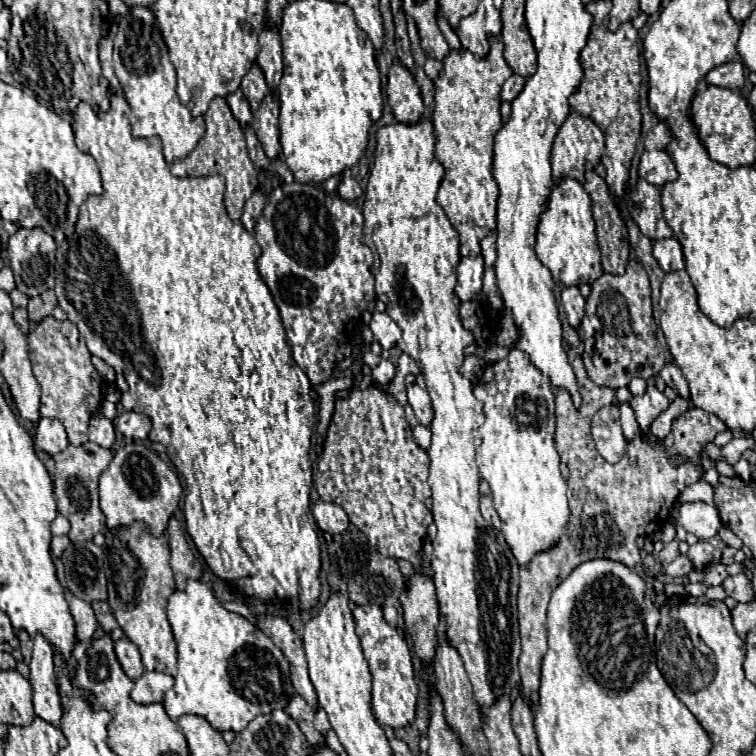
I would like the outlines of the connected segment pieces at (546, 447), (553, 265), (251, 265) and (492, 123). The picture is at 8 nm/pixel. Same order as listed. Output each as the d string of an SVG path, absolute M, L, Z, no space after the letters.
M510 349L508 355L484 367L480 381L474 385L474 397L484 403L486 421L480 427L480 447L476 449L476 463L482 479L490 483L496 511L502 519L502 535L510 545L520 565L526 565L540 549L556 545L568 523L566 479L560 475L560 457L554 445L554 391L550 379L532 365L530 355L520 349Z
M560 181L558 185L554 185L554 189L550 193L548 209L540 217L538 239L536 239L536 255L550 269L550 273L556 279L560 279L560 283L564 287L570 287L570 285L578 287L582 283L592 285L604 273L602 265L600 265L600 247L598 247L598 241L596 241L596 225L594 225L594 219L592 219L590 195L584 191L584 187L578 181Z
M110 89L110 111L94 113L86 101L80 101L74 109L74 135L76 145L88 155L96 157L102 175L102 195L94 195L84 201L78 213L78 223L74 227L70 251L68 251L68 269L56 269L56 287L54 293L58 297L60 309L68 315L68 319L78 327L84 335L86 345L92 355L104 359L108 365L118 367L124 373L130 395L138 401L136 411L146 413L152 419L150 439L166 445L166 453L176 469L184 475L186 481L186 499L184 499L184 517L186 529L196 543L198 551L204 555L210 569L230 581L236 591L242 591L248 597L258 597L262 601L268 599L296 599L290 609L310 609L316 605L320 595L320 541L316 529L310 523L310 485L312 485L312 463L308 457L310 451L310 423L316 423L316 407L310 397L310 381L306 373L292 359L292 351L286 341L286 333L282 327L282 319L278 307L262 281L256 269L256 257L260 257L260 247L242 223L236 223L228 217L224 207L224 177L208 175L208 177L174 177L170 173L168 163L162 155L160 139L136 139L132 135L132 127L128 121L130 105L124 95L114 93Z
M492 37L490 45L492 45L492 49L484 59L476 59L466 49L452 51L444 59L444 69L440 71L440 77L434 81L434 85L436 85L436 107L432 113L432 121L434 121L434 131L438 137L436 159L446 169L446 175L440 183L436 201L442 205L442 209L448 215L448 221L454 225L454 229L460 235L460 255L462 257L476 257L480 253L480 241L496 229L498 185L492 177L492 147L494 147L494 135L502 127L500 89L502 89L502 83L512 75L512 69L508 67L508 63L504 59L502 39Z

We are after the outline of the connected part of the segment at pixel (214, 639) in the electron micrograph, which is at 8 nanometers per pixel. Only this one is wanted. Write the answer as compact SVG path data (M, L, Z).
M188 579L184 591L178 591L178 589L176 589L176 591L168 597L168 621L170 621L170 625L172 625L174 639L176 639L176 643L178 643L178 673L176 673L176 683L174 683L174 687L172 687L172 689L166 693L166 697L164 697L164 709L166 709L166 713L168 713L168 717L170 717L172 721L178 721L180 715L190 715L190 713L192 713L192 715L202 715L202 717L206 717L206 719L210 721L210 725L212 725L216 731L228 731L228 729L232 729L234 733L240 733L256 715L264 715L264 713L270 713L270 711L274 711L274 709L284 709L284 707L288 705L290 697L296 693L296 691L292 689L292 683L290 683L290 665L288 665L286 657L282 655L282 651L272 643L272 639L266 637L266 635L264 635L256 625L252 625L246 617L224 609L222 603L220 603L220 599L214 595L214 591L212 591L208 585L204 585L202 581Z

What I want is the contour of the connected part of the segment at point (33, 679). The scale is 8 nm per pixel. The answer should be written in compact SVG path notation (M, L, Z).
M38 633L34 637L34 651L30 661L30 683L34 689L34 711L40 719L60 727L62 703L56 687L54 671L54 647L52 643Z

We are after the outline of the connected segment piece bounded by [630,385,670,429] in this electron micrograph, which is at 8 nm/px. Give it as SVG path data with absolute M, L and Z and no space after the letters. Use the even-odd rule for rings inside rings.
M648 385L646 393L642 397L632 397L630 407L636 413L636 421L640 427L650 427L650 423L670 405L664 393L660 393L654 385Z

